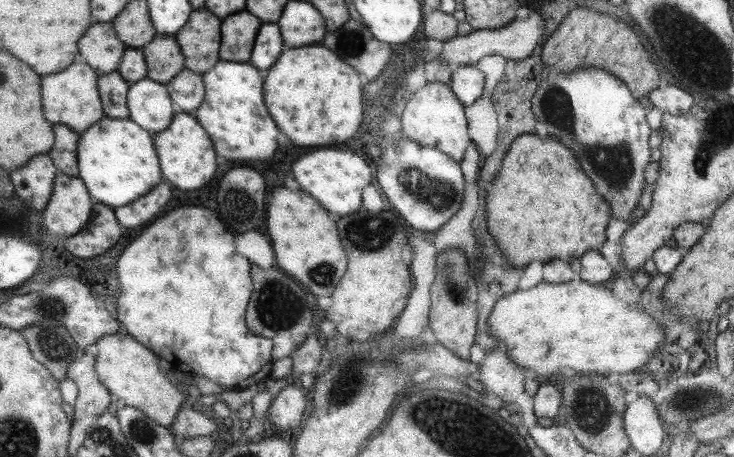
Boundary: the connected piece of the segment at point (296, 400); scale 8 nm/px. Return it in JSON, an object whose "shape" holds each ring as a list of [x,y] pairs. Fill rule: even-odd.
{"shape":[[[297,384],[286,385],[275,394],[267,414],[274,428],[293,429],[301,422],[305,410],[305,394],[297,390]]]}

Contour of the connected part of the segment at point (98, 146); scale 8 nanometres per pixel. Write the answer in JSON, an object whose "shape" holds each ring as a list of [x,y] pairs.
{"shape":[[[105,117],[79,135],[76,144],[78,177],[84,182],[91,198],[107,204],[109,208],[120,208],[147,194],[161,180],[158,153],[153,135],[128,118]]]}

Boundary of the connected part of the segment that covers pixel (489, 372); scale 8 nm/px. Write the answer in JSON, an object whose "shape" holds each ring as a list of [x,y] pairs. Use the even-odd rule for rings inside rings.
{"shape":[[[495,349],[485,353],[483,362],[477,364],[476,378],[487,392],[503,402],[513,402],[524,392],[522,378],[525,371],[508,359],[505,350]]]}

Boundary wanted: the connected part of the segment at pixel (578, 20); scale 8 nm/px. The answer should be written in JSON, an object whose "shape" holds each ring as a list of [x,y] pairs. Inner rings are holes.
{"shape":[[[579,6],[570,10],[558,28],[540,45],[543,65],[555,68],[558,74],[569,74],[589,67],[602,69],[623,81],[634,98],[641,98],[657,88],[657,68],[649,62],[649,54],[643,50],[631,27],[627,28],[623,20],[617,17]]]}

